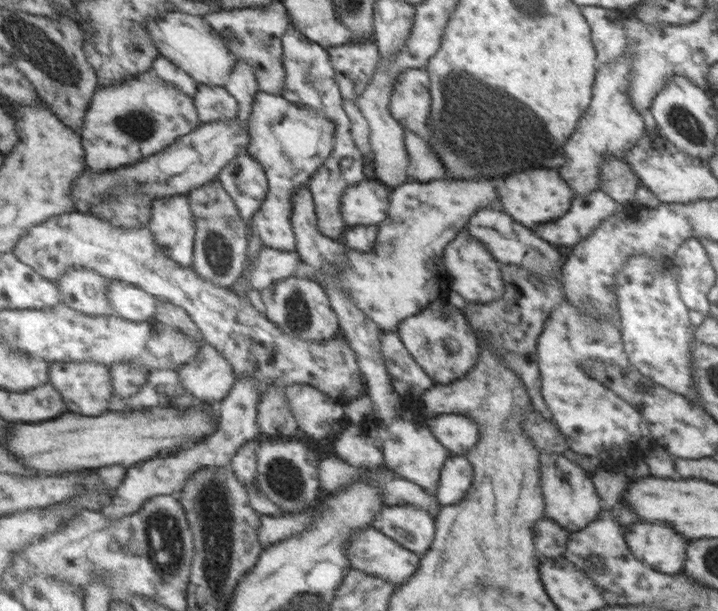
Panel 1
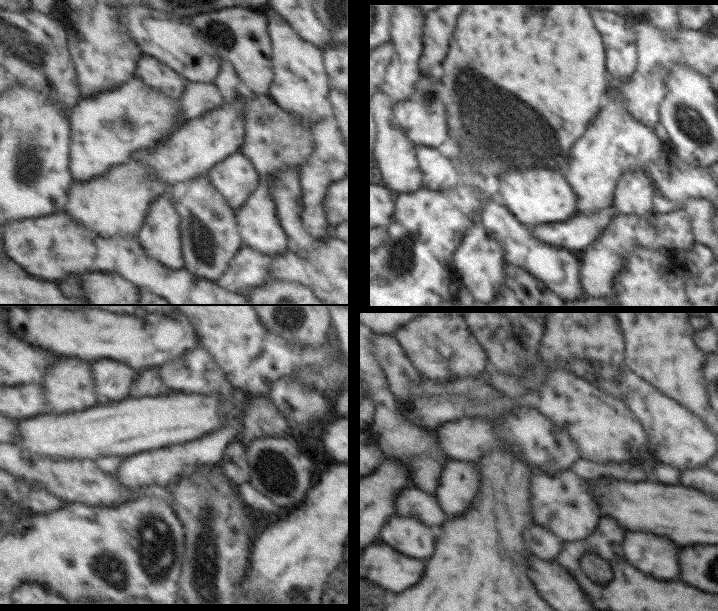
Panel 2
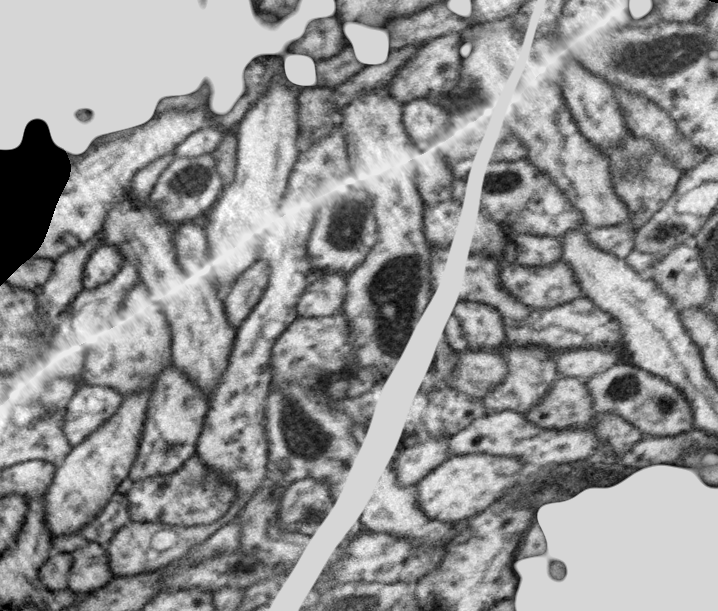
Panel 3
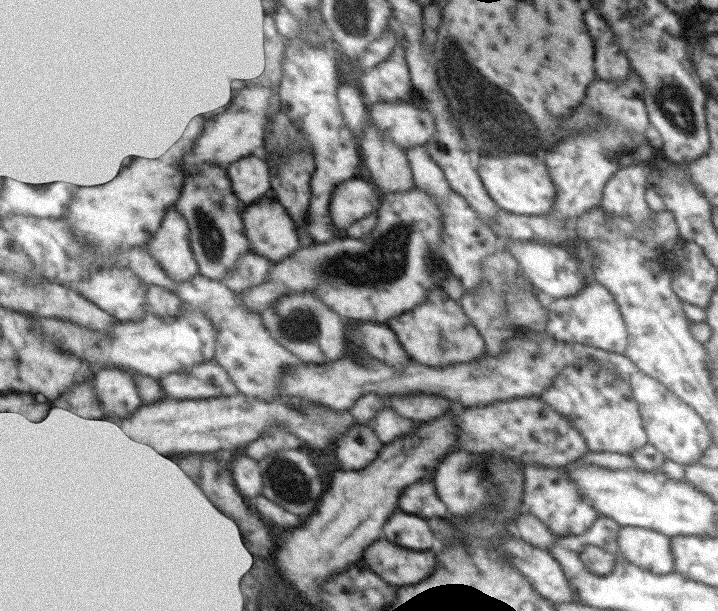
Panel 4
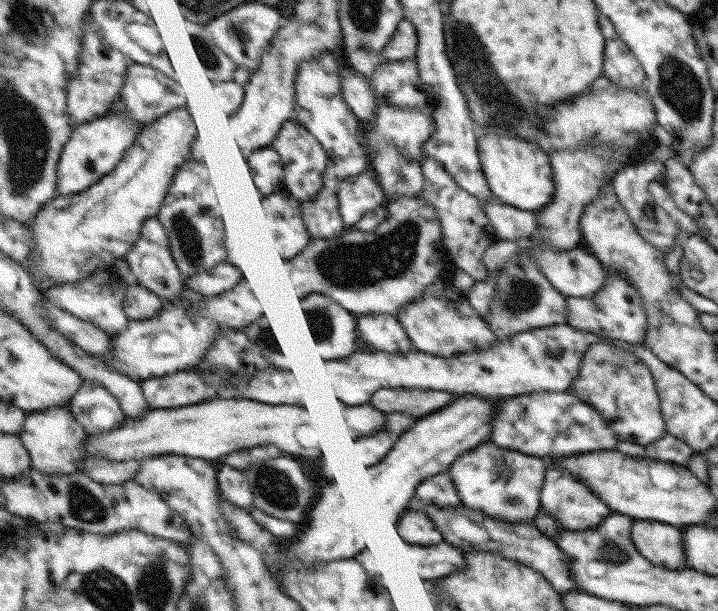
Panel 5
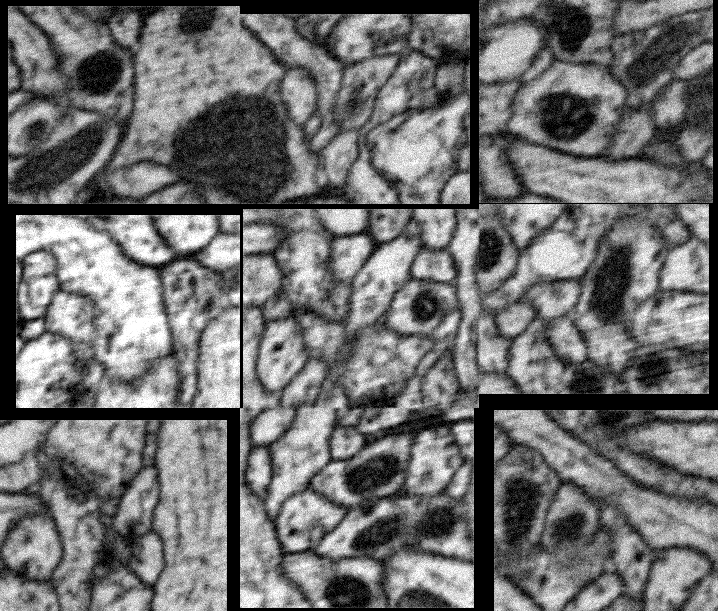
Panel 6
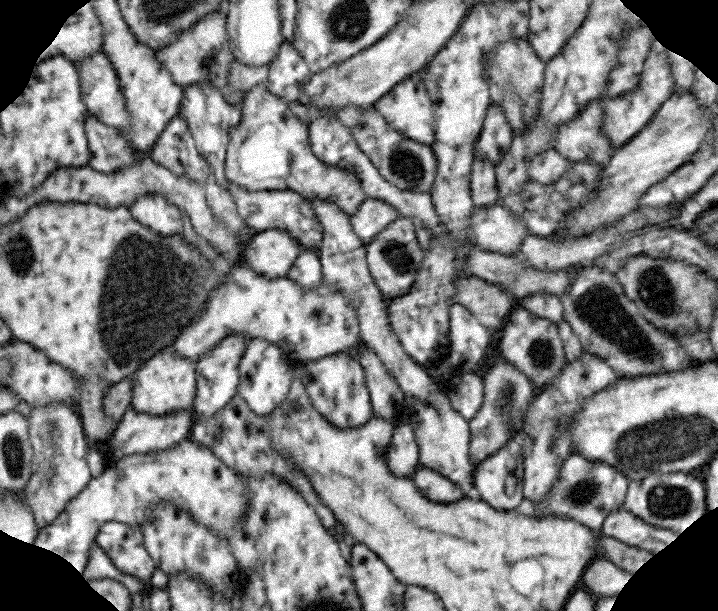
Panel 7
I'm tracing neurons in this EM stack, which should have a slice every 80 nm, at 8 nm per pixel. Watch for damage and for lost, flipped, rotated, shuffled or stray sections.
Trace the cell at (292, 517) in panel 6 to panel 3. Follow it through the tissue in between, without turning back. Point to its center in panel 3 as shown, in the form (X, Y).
(102, 265)

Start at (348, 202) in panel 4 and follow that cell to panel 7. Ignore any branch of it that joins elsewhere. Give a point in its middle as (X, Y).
(272, 254)

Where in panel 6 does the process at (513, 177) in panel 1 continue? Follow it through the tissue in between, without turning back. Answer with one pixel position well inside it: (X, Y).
(186, 221)

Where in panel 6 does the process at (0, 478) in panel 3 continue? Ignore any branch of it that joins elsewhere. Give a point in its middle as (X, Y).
(34, 550)

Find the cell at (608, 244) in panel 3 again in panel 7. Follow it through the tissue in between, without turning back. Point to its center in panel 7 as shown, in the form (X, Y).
(287, 76)

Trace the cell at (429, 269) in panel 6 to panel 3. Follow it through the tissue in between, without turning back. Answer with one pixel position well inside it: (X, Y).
(434, 182)

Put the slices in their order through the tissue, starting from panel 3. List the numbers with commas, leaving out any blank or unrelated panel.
3, 5, 4, 2, 1, 7, 6

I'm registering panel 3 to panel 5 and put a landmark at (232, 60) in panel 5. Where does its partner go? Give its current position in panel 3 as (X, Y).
(654, 257)

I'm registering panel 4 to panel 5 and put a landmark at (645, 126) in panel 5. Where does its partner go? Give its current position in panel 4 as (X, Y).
(636, 130)

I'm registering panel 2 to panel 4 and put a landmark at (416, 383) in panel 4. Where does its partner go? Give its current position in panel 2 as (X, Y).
(416, 390)

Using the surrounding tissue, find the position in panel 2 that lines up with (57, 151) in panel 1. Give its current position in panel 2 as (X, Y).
(46, 149)

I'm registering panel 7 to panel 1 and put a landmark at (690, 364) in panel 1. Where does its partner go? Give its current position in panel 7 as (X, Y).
(200, 602)

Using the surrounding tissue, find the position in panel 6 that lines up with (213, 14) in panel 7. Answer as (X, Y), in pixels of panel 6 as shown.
(493, 10)

